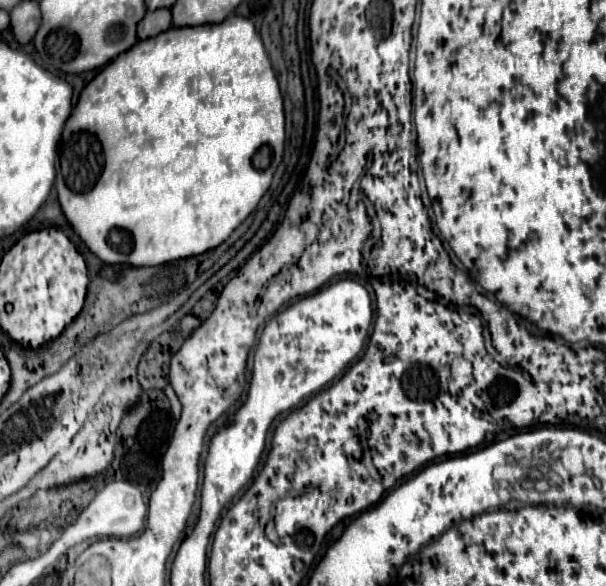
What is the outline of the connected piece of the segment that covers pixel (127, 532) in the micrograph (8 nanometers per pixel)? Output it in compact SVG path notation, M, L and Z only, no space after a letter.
M112 481L90 501L90 505L80 513L78 521L62 533L62 537L58 539L60 541L60 555L66 553L68 547L82 543L86 539L130 537L142 529L144 517L146 517L146 505L144 505L142 493L134 485L130 485L128 481Z

